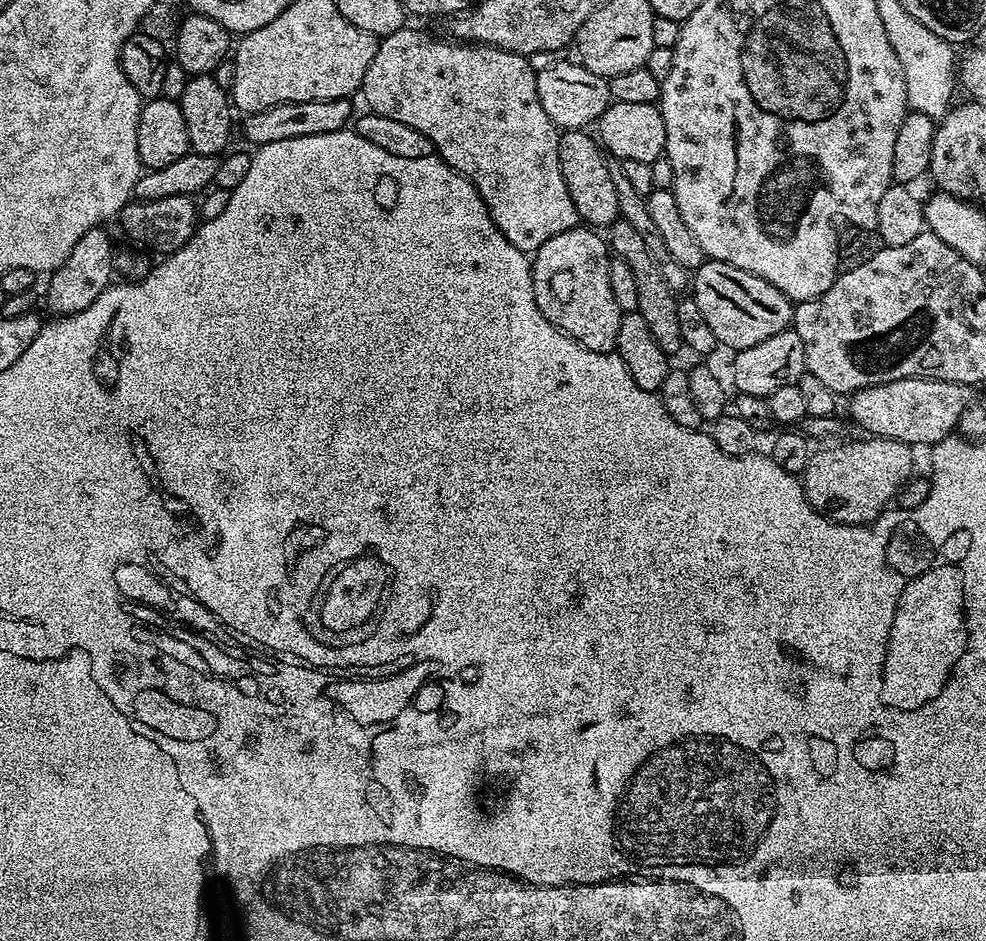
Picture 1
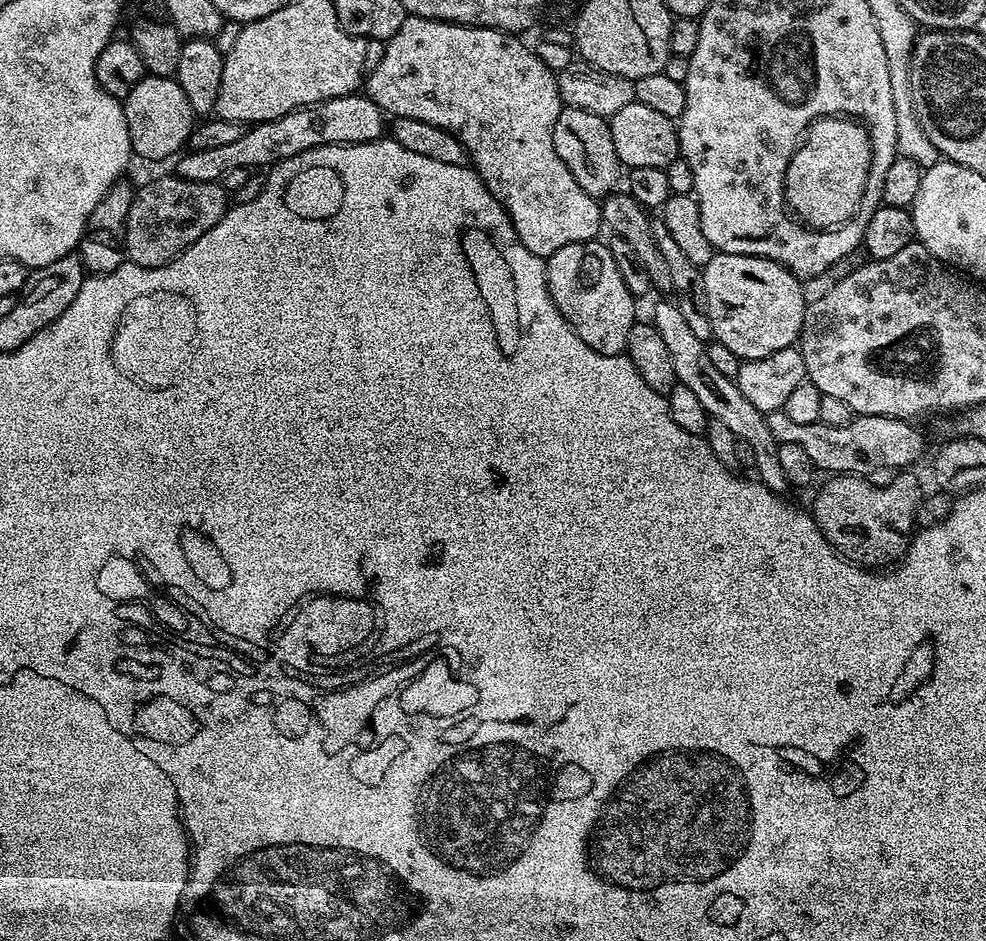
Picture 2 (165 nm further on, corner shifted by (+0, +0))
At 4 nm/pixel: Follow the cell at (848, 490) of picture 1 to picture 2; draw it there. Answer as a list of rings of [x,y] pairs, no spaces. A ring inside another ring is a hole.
[[[912,470],[901,471],[893,475],[896,477],[889,484],[871,484],[860,474],[837,475],[817,494],[810,514],[844,559],[869,570],[895,565],[908,550],[913,529],[917,527],[916,511],[924,496],[920,480],[914,473]]]

